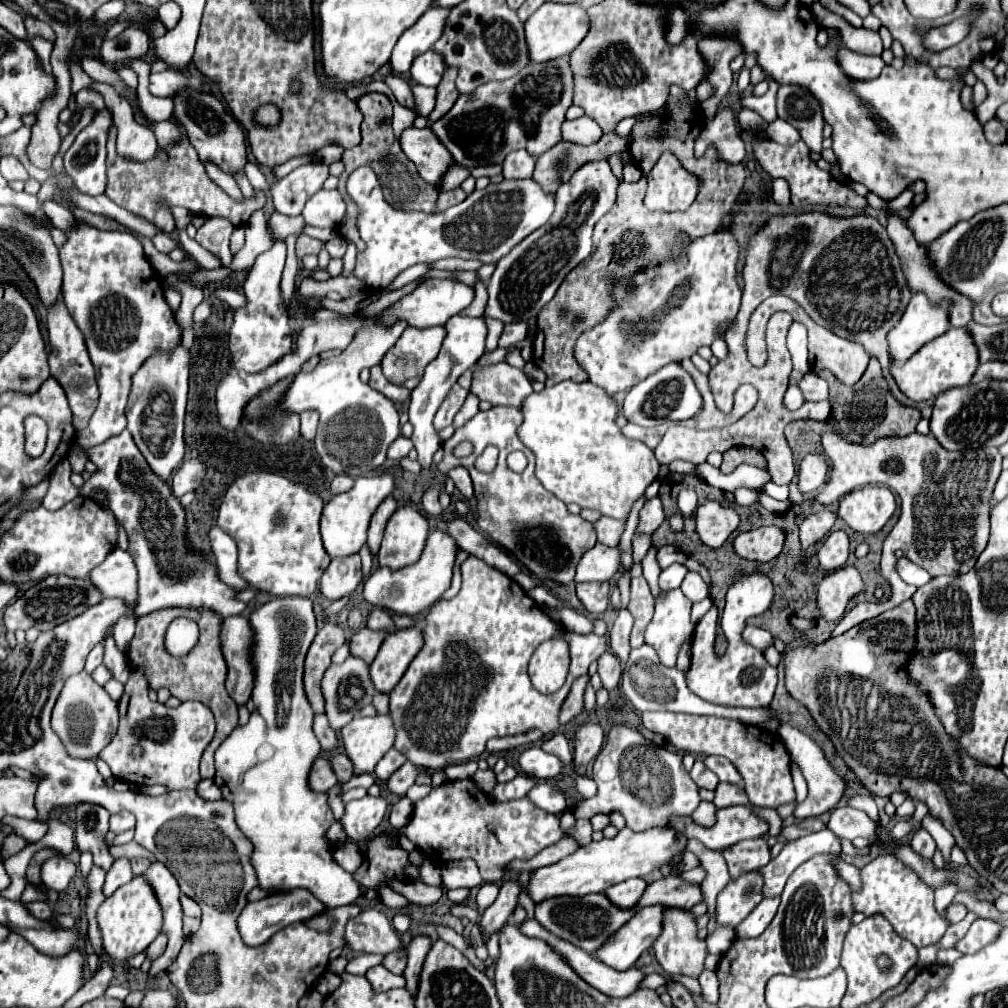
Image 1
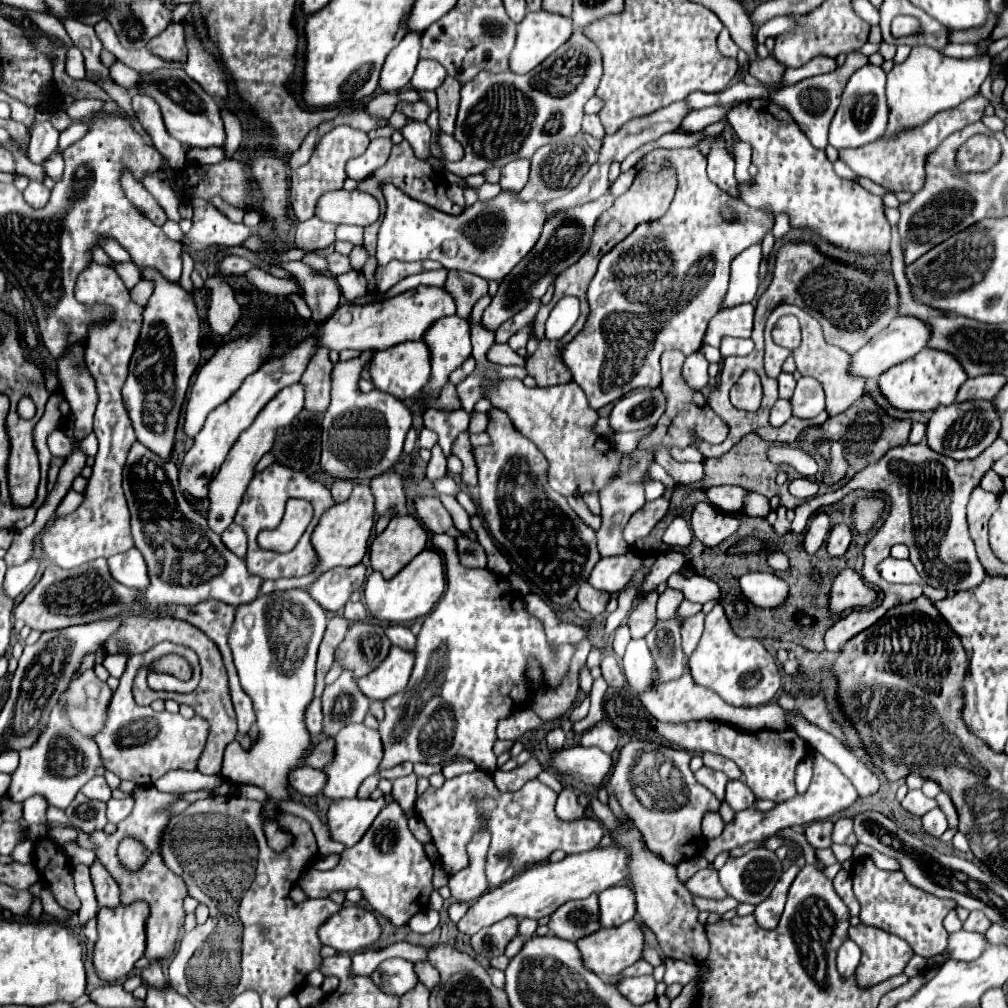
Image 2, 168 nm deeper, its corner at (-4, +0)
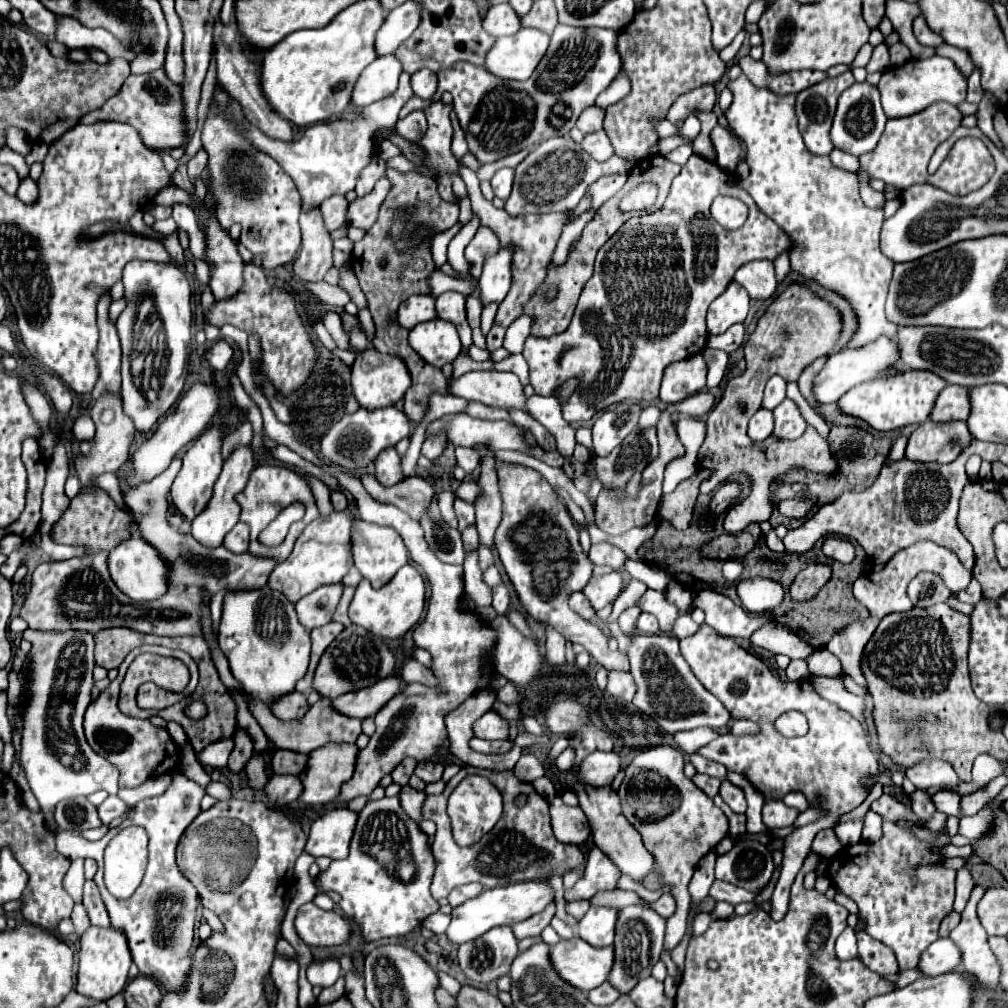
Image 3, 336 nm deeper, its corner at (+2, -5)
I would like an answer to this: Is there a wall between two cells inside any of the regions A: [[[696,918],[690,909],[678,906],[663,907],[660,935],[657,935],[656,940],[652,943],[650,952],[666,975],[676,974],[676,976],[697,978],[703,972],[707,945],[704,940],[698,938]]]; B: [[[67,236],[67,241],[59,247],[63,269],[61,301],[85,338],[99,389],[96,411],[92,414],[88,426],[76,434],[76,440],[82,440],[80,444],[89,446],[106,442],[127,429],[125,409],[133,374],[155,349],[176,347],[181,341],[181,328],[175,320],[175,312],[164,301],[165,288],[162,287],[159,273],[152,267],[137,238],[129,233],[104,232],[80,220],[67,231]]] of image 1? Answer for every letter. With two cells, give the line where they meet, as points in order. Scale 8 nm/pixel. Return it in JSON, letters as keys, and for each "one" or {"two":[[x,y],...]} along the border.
{"A":"one","B":"one"}

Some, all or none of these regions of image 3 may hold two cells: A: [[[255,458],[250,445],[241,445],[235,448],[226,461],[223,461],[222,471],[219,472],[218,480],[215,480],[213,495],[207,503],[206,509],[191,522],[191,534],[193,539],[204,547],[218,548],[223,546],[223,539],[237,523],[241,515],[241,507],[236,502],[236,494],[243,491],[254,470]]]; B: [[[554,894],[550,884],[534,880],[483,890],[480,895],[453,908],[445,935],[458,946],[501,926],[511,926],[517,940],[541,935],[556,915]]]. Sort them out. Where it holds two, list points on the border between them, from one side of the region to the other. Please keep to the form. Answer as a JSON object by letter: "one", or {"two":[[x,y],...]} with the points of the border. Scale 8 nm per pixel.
{"A":"one","B":{"two":[[552,902],[541,911],[515,922],[511,926]]}}

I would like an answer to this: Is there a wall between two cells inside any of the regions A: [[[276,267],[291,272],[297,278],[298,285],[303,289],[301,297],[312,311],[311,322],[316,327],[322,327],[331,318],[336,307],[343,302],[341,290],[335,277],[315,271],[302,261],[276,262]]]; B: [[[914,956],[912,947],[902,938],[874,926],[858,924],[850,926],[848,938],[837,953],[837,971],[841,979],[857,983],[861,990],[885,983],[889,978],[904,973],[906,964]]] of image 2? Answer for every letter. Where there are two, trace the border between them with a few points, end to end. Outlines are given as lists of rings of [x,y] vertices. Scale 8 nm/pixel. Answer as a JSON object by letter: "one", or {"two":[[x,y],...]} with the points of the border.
{"A":"one","B":{"two":[[848,938],[860,950],[859,962],[854,970],[853,978]]}}

